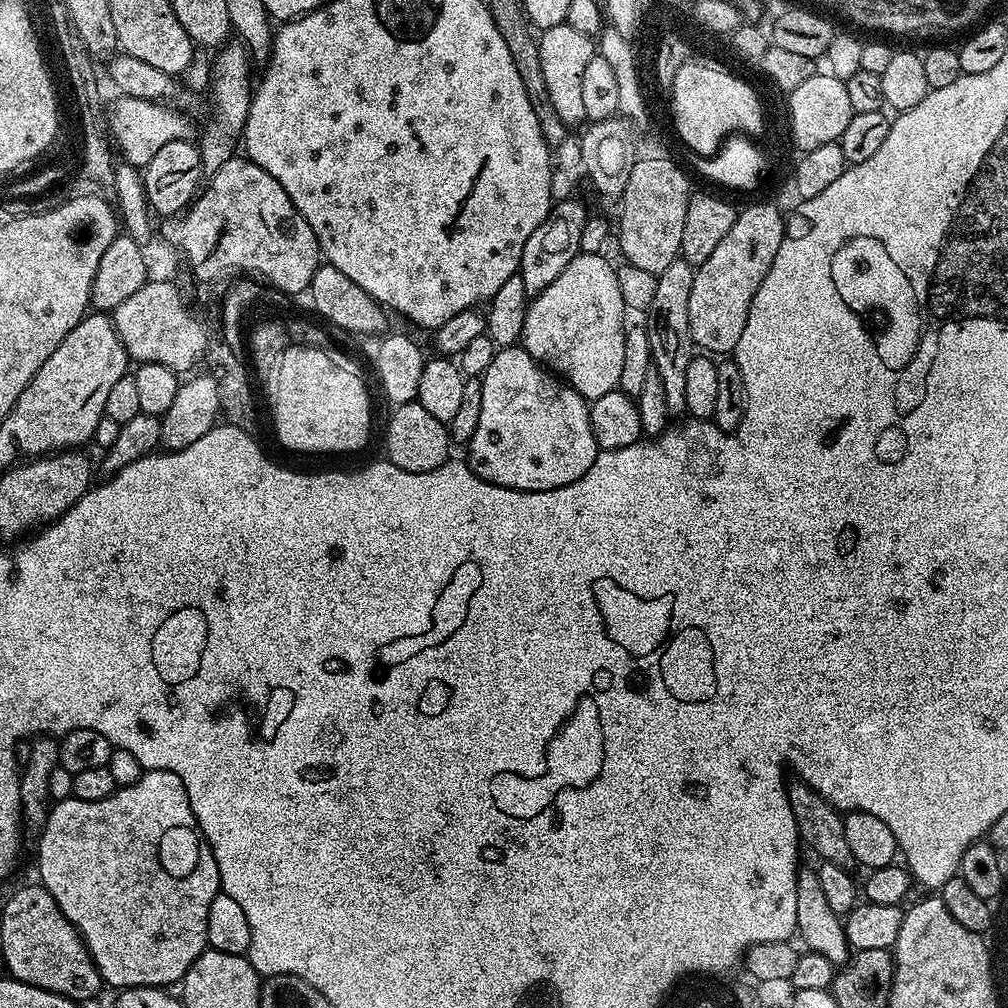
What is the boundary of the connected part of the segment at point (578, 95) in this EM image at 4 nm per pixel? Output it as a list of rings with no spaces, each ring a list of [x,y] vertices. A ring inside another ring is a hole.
[[[559,24],[543,29],[539,33],[538,43],[542,66],[542,76],[545,79],[546,92],[554,111],[567,126],[583,125],[586,120],[586,110],[582,106],[582,74],[589,64],[590,58],[598,55],[598,44],[593,37],[574,30],[569,24]]]

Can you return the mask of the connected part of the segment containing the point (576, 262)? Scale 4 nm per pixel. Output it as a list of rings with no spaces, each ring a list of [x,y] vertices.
[[[580,252],[554,282],[533,295],[528,305],[522,337],[522,346],[534,357],[537,364],[563,378],[579,396],[589,402],[602,398],[602,394],[610,394],[619,389],[622,378],[622,354],[626,350],[626,309],[622,302],[622,293],[618,290],[616,268],[602,257],[603,255],[595,252]]]

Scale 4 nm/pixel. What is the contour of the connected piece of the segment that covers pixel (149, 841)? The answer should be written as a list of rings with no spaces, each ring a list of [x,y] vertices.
[[[145,770],[138,782],[125,788],[117,788],[110,798],[102,798],[98,802],[86,802],[69,798],[57,800],[48,809],[48,820],[39,829],[40,845],[36,848],[36,864],[40,867],[39,883],[52,895],[54,902],[58,902],[58,910],[66,914],[66,918],[84,939],[84,945],[92,956],[92,961],[98,966],[101,981],[115,990],[126,988],[158,988],[161,986],[179,985],[190,966],[208,948],[208,915],[210,902],[221,895],[220,875],[214,854],[210,850],[208,841],[200,835],[196,826],[196,819],[190,806],[190,798],[182,786],[182,778],[178,774],[170,774],[170,770]]]

